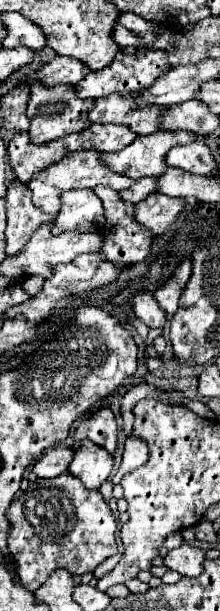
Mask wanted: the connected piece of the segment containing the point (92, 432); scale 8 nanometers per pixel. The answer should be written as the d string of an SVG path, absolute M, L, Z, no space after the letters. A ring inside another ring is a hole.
M103 406L91 418L79 422L75 436L73 436L75 438L73 448L77 448L83 440L91 440L93 444L105 448L109 454L115 454L117 434L119 434L119 428L117 428L115 416L107 406Z

